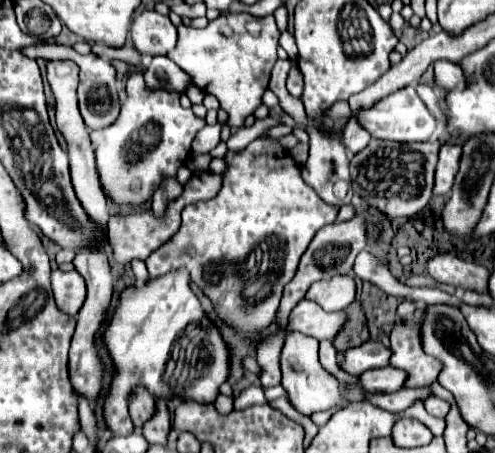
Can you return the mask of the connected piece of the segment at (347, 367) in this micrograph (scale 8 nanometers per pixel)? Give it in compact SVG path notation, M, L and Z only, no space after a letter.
M367 340L363 342L361 346L355 346L355 348L349 348L345 350L343 354L343 360L339 362L339 368L347 374L361 374L369 368L381 368L381 366L387 366L389 364L389 348L385 348L383 344L379 342L373 342L373 340Z

